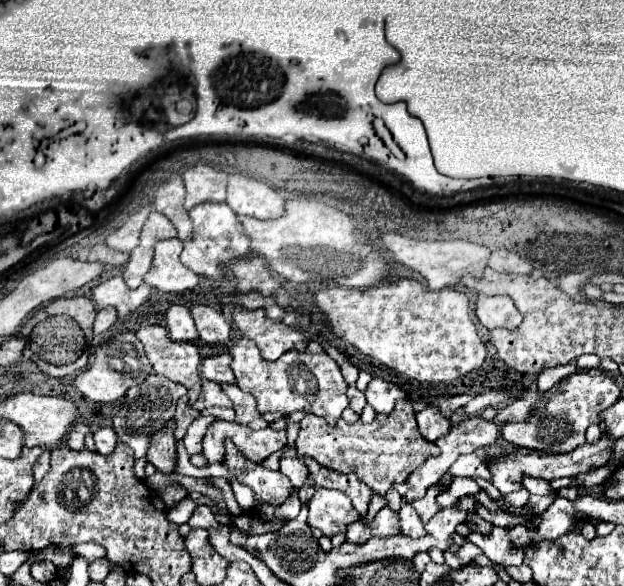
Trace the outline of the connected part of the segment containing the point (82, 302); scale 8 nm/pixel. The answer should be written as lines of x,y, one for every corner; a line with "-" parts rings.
68,297
68,299
58,299
52,301
48,307
44,307
36,321
40,321
40,317
50,317
50,315
68,315
72,317
84,331
86,337
92,335
92,323
96,317
96,307
92,303
92,299
88,297

